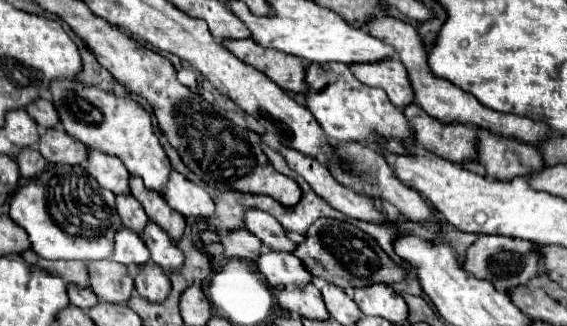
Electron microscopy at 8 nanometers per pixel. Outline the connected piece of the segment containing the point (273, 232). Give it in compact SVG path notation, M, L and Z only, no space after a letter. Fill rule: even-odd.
M248 211L246 213L246 229L256 233L258 239L262 239L264 249L276 251L276 253L294 253L298 243L286 237L284 227L268 213L262 211Z

